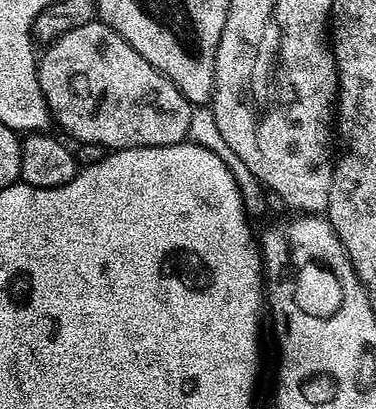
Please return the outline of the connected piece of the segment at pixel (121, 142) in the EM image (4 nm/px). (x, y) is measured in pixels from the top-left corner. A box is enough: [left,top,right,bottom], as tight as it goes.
[37,19,194,151]

